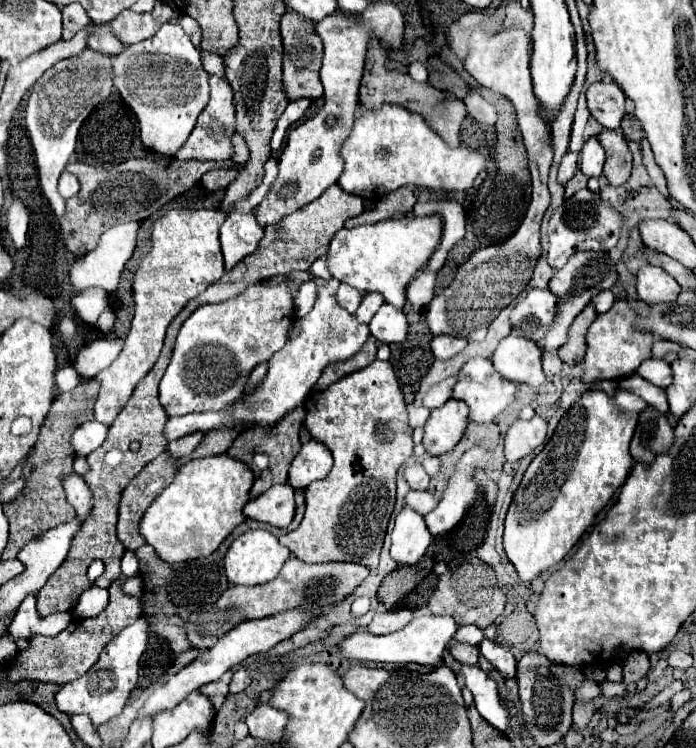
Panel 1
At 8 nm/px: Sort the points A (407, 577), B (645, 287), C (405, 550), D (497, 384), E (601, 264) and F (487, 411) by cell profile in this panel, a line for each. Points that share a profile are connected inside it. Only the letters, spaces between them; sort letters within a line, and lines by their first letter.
A
B
C
D F
E

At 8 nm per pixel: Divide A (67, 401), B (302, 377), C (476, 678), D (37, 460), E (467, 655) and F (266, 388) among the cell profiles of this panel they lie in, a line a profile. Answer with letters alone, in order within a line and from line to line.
A D
B F
C
E

